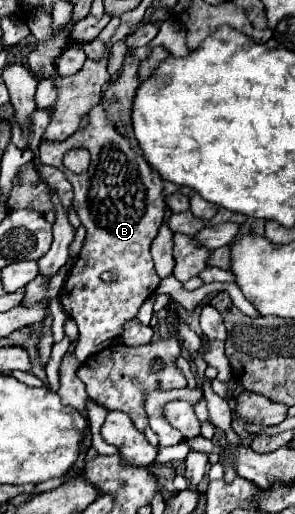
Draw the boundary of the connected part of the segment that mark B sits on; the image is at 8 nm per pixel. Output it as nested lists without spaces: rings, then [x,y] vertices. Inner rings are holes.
[[[101,104],[93,106],[87,118],[87,126],[69,140],[43,140],[37,150],[37,156],[45,166],[63,170],[73,184],[73,206],[81,224],[87,228],[87,240],[59,294],[63,310],[79,328],[79,342],[75,346],[75,356],[79,360],[93,356],[101,342],[117,338],[121,324],[137,318],[141,304],[157,290],[161,278],[153,268],[149,244],[163,222],[165,210],[159,172],[153,170],[143,156],[131,150],[127,138],[117,132],[105,108],[101,108]],[[79,146],[85,146],[91,154],[91,164],[85,174],[73,174],[63,166],[63,154]],[[105,270],[115,272],[117,280],[109,284],[103,282],[101,274]]]

